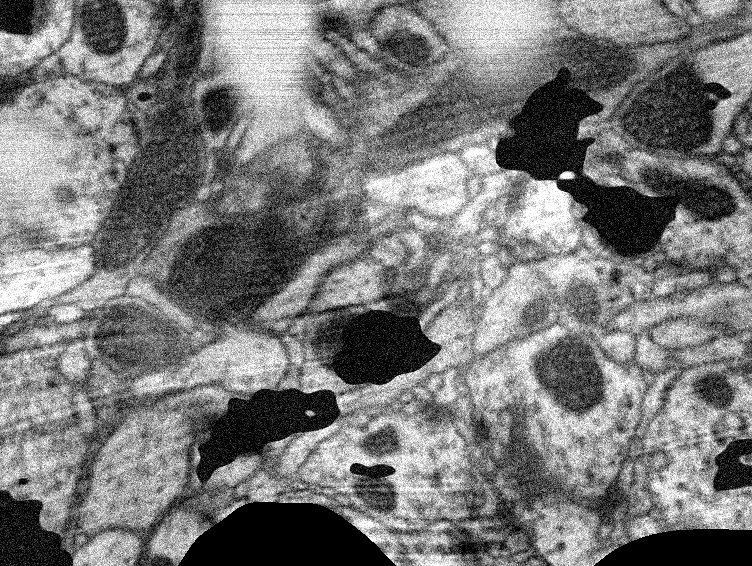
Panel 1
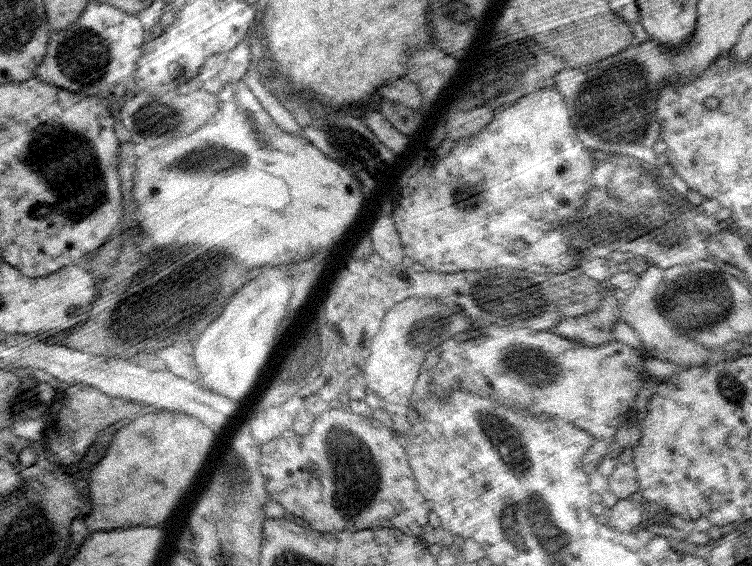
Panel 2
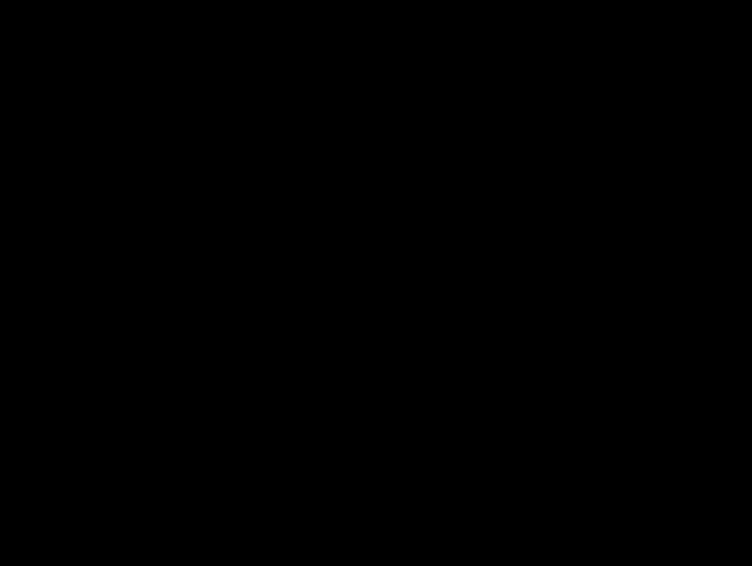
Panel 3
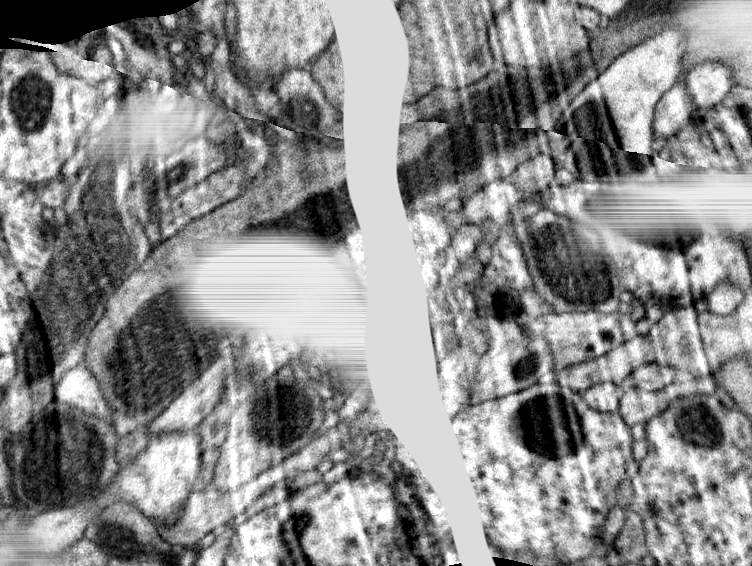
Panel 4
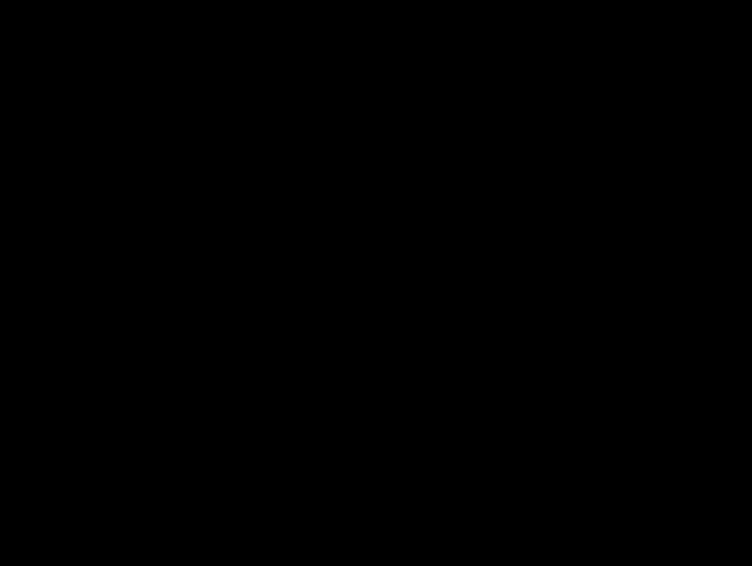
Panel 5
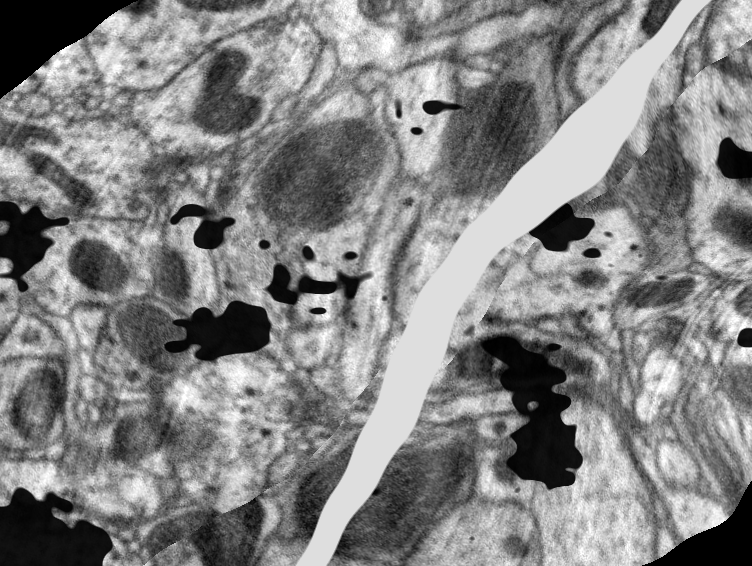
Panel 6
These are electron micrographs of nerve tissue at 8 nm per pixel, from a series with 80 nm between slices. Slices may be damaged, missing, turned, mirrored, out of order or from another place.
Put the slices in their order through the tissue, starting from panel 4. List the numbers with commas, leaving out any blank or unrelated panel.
4, 1, 6, 2

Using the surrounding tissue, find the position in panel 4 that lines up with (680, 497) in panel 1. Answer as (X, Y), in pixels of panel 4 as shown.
(675, 546)

